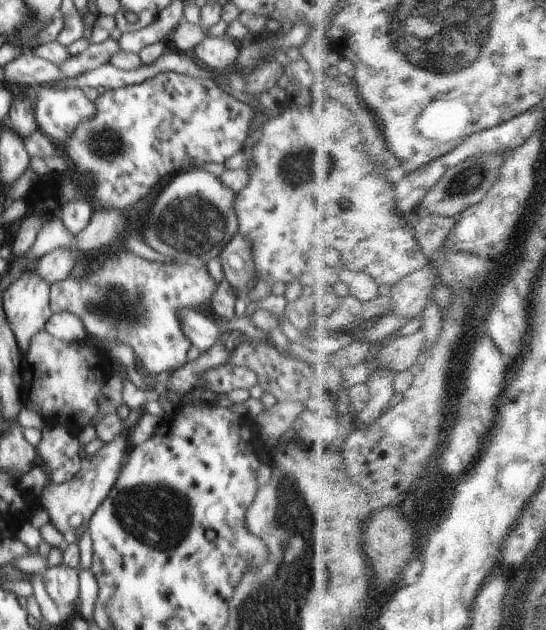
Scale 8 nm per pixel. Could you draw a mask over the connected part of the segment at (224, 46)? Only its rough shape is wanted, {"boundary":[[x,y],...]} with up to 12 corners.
{"boundary":[[206,35],[191,54],[219,74],[232,69],[238,46]]}

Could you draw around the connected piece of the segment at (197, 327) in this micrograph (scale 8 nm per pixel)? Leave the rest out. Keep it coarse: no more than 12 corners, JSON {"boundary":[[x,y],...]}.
{"boundary":[[183,309],[185,336],[200,353],[211,350],[220,326],[198,310]]}

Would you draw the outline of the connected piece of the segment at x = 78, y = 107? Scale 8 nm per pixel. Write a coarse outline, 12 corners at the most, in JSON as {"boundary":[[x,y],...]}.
{"boundary":[[36,86],[38,129],[59,149],[95,116],[82,89]]}

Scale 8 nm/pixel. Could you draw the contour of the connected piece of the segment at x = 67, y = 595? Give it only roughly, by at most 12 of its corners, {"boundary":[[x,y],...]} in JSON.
{"boundary":[[65,563],[42,573],[48,597],[60,610],[78,602],[79,571]]}

